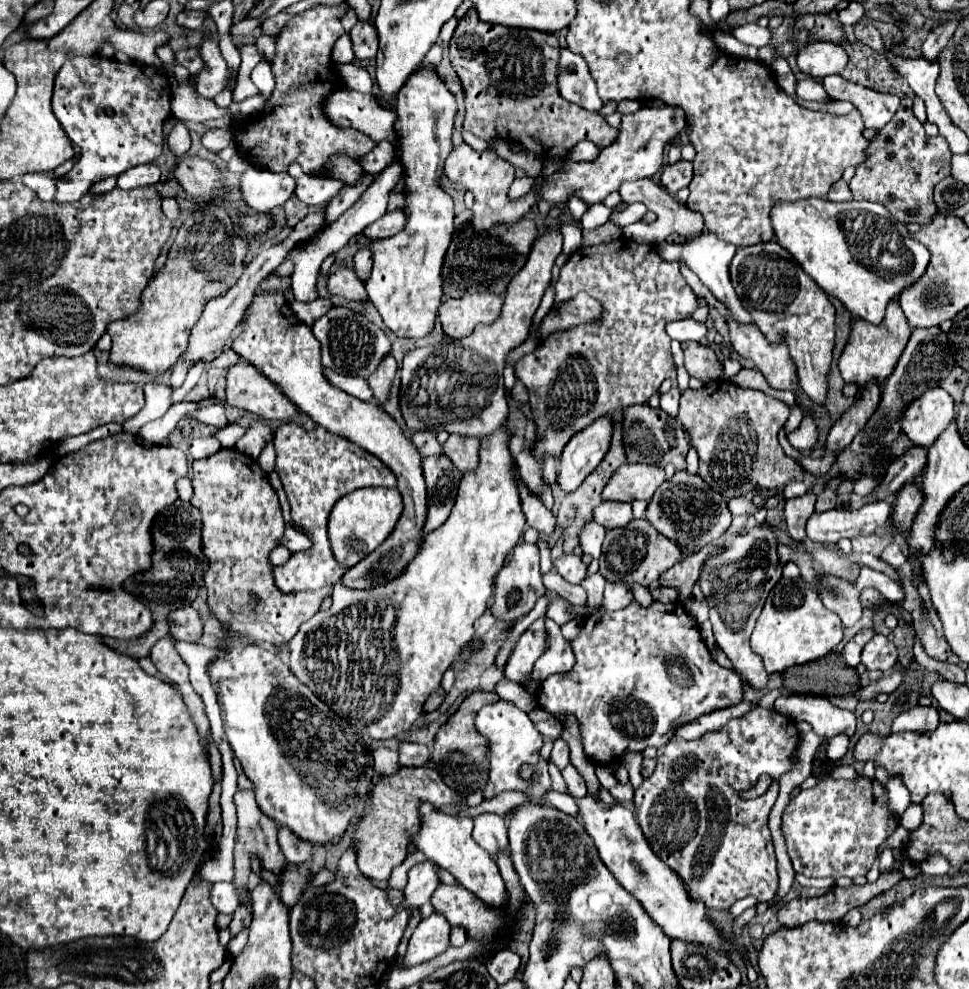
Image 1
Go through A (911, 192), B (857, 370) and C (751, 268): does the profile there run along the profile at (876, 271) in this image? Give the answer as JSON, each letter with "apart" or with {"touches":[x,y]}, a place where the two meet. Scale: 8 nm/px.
{"A":{"touches":[883,206]},"B":{"touches":[882,320]},"C":{"touches":[800,266]}}

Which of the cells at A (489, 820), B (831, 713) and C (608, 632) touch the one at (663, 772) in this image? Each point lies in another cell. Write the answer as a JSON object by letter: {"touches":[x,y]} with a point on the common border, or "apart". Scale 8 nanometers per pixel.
{"A":"apart","B":{"touches":[784,715]},"C":{"touches":[667,743]}}

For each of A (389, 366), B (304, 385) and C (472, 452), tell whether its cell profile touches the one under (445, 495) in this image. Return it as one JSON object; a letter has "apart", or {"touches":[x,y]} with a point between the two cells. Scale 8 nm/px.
{"A":"apart","B":{"touches":[426,494]},"C":{"touches":[452,462]}}

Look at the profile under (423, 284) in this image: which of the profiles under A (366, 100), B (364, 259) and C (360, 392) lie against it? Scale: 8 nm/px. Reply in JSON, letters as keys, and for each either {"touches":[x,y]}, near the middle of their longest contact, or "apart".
{"A":{"touches":[394,124]},"B":{"touches":[372,258]},"C":"apart"}

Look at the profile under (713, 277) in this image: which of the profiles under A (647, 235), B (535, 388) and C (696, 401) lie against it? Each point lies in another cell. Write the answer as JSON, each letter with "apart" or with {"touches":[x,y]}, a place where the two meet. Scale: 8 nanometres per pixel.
{"A":{"touches":[696,236]},"B":{"touches":[662,258]},"C":"apart"}

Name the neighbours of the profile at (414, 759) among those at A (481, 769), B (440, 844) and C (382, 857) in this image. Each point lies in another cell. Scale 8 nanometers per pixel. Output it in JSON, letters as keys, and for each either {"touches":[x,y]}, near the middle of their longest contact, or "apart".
{"A":{"touches":[430,754]},"B":"apart","C":{"touches":[414,767]}}

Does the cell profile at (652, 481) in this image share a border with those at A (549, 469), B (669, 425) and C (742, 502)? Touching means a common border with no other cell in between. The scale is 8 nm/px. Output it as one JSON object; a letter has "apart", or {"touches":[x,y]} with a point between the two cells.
{"A":"apart","B":{"touches":[637,462]},"C":"apart"}

